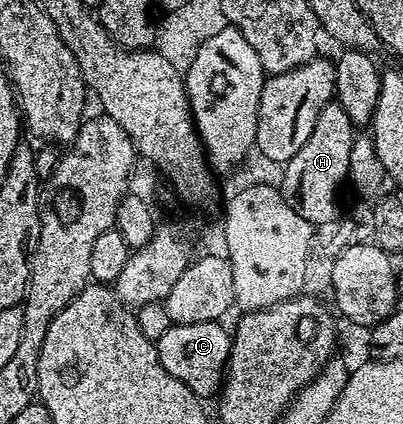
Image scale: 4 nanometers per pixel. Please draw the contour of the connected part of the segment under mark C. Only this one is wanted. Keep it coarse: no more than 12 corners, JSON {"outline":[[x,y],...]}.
{"outline":[[179,322],[155,344],[163,368],[202,400],[222,387],[231,334]]}

